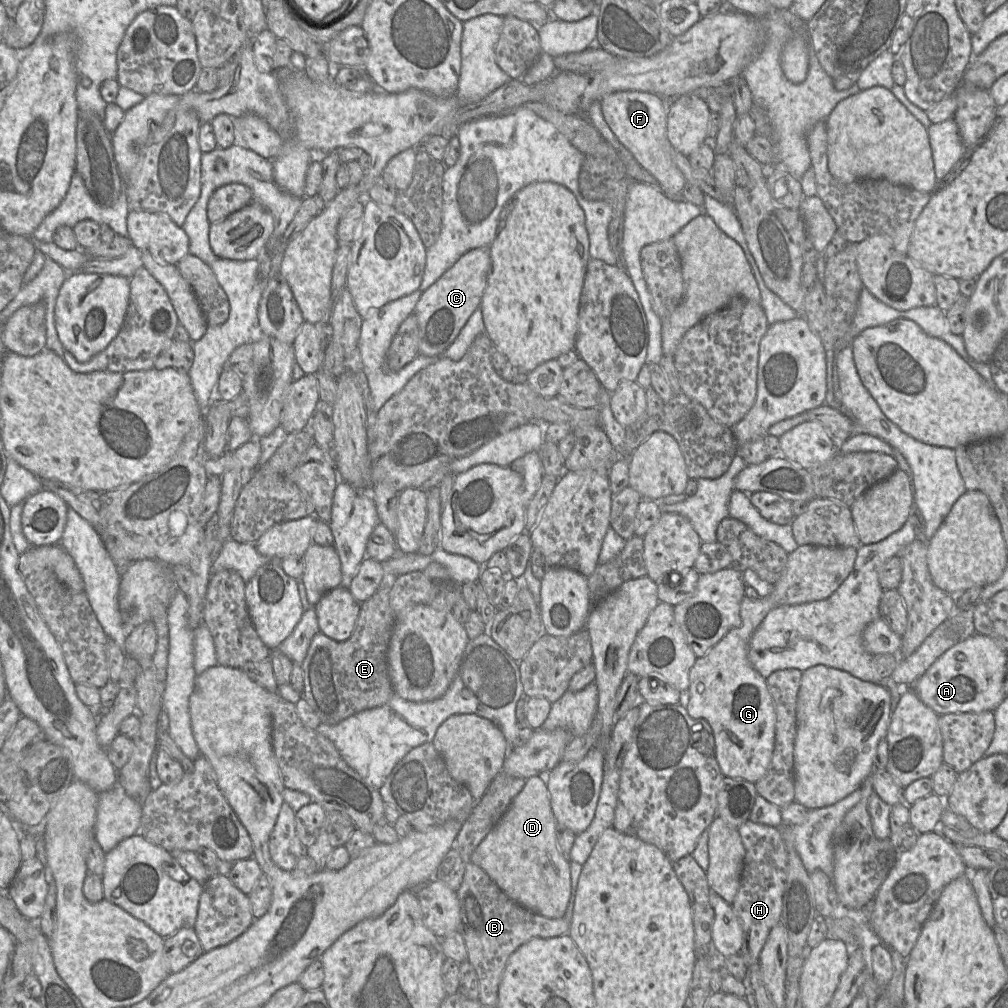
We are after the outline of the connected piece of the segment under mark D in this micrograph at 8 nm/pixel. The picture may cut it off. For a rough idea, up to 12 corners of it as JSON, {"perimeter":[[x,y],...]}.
{"perimeter":[[529,777],[471,854],[510,899],[564,917],[570,860]]}

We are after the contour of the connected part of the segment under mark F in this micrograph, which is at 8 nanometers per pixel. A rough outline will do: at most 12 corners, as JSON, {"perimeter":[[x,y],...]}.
{"perimeter":[[618,91],[604,119],[669,193],[686,180],[671,157],[659,95]]}

